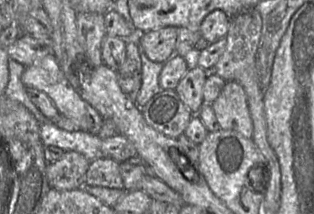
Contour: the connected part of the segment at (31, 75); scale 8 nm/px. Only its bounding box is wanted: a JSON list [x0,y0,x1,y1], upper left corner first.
[22,53,104,135]

